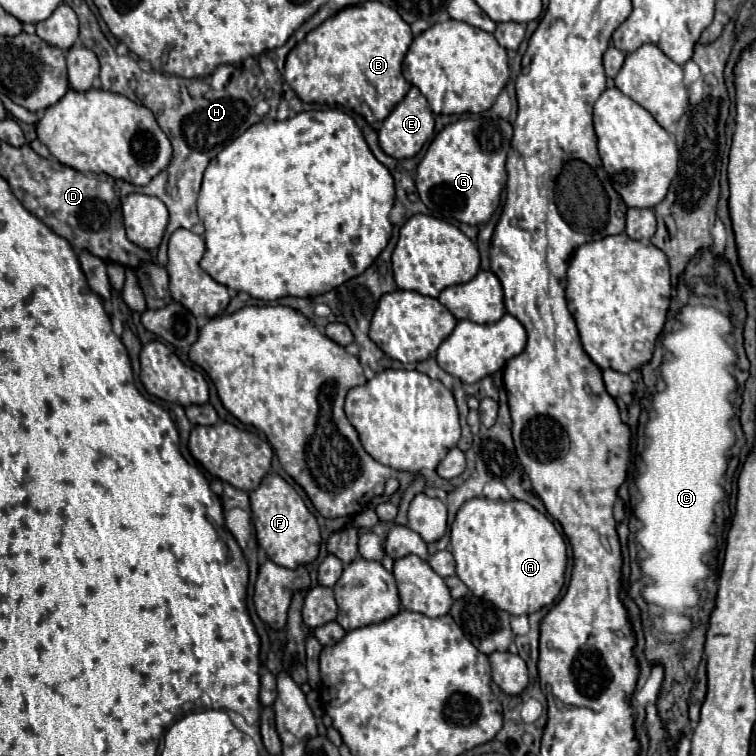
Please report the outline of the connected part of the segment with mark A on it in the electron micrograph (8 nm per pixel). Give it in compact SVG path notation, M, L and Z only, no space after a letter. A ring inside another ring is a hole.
M473 497L465 501L451 523L449 551L457 561L457 577L473 591L473 595L495 603L499 609L511 615L531 615L541 607L551 605L565 583L565 541L555 525L525 501L491 501L485 497Z

